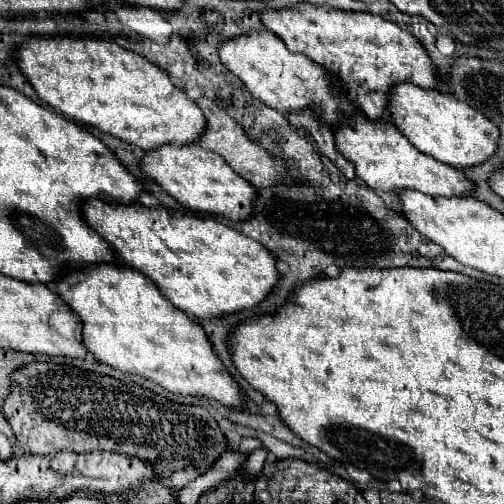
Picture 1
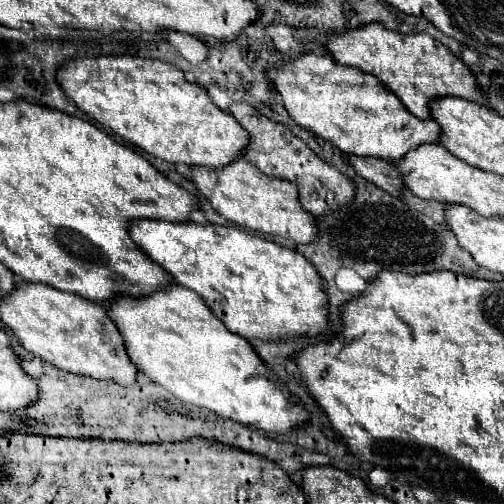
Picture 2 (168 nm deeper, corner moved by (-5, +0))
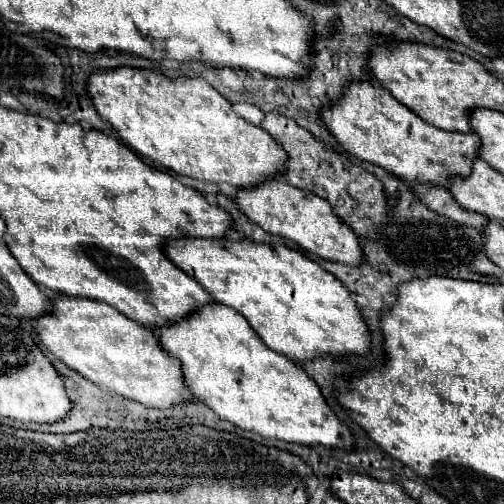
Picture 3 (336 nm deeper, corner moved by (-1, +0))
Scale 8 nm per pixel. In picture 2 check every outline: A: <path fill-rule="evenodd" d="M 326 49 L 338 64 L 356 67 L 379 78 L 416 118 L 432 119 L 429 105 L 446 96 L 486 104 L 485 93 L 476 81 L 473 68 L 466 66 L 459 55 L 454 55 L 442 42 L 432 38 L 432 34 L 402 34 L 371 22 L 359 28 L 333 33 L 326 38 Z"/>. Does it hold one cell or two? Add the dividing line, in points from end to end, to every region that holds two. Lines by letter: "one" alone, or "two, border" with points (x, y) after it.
A: one

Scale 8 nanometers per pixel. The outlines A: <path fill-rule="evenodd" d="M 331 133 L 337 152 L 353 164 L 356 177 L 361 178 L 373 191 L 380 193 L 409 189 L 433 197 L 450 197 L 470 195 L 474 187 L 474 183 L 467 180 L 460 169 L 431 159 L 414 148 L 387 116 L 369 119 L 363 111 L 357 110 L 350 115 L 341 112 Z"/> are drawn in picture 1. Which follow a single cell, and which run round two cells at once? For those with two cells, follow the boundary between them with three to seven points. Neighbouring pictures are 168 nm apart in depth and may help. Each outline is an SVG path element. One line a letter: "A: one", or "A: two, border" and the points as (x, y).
A: one

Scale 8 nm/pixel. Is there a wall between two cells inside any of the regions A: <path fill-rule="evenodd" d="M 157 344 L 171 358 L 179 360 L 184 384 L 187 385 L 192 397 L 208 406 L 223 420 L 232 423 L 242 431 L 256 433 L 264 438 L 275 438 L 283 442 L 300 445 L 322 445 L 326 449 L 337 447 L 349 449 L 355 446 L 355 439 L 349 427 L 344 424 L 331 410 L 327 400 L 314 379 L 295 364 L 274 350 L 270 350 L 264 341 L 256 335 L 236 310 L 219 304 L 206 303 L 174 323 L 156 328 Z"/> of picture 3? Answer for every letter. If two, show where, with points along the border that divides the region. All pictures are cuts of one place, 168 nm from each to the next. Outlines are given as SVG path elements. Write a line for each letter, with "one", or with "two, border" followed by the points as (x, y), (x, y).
A: one

